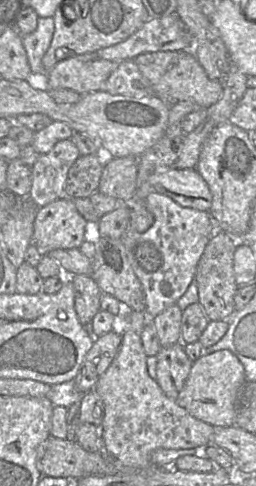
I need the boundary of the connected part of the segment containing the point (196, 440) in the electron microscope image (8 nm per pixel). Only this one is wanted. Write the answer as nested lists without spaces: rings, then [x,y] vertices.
[[[124,310],[118,318],[119,323],[124,323],[121,324],[120,349],[94,388],[104,405],[101,436],[107,457],[113,457],[125,468],[145,469],[156,467],[151,464],[151,454],[157,449],[205,448],[211,444],[215,428],[196,419],[175,400],[168,398],[156,380],[149,376],[148,356],[141,341],[141,333],[150,319],[145,310]]]

